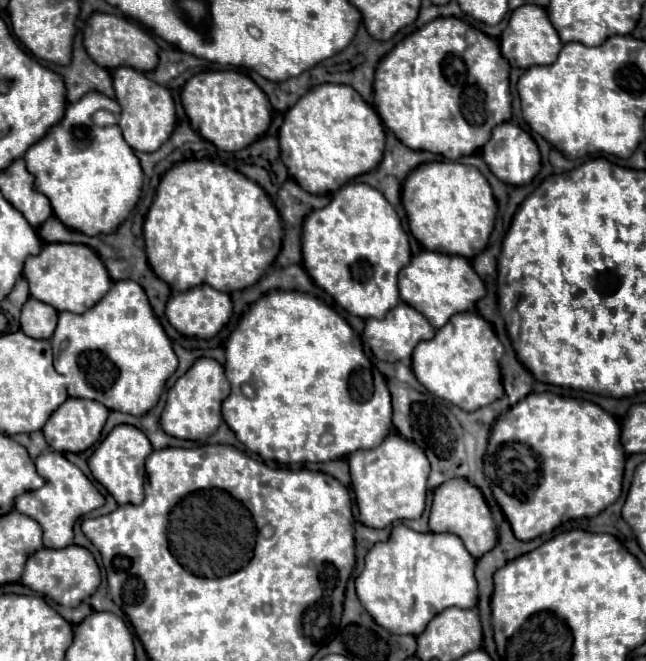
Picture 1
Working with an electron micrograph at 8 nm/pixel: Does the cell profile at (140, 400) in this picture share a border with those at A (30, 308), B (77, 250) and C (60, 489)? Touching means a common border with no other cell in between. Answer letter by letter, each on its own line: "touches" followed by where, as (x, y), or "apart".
A: touches (55, 326)
B: touches (91, 306)
C: apart

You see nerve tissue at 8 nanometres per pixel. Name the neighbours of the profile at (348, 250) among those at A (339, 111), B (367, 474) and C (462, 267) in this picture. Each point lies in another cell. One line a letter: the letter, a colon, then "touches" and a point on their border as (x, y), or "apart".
A: touches (341, 186)
B: apart
C: touches (397, 278)

